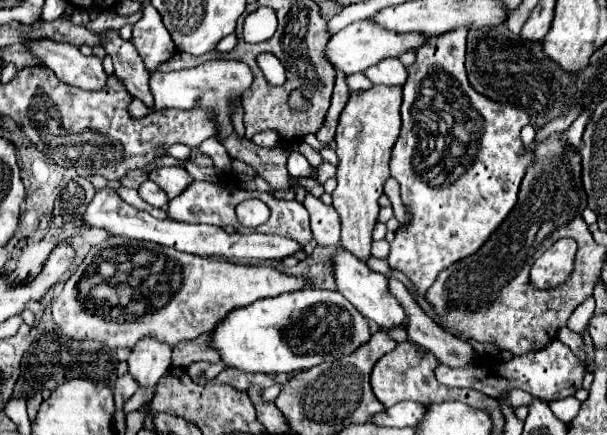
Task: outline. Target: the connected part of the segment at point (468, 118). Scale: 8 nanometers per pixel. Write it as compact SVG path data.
M459 28L459 32L441 34L435 40L435 48L417 52L415 64L407 68L409 78L403 86L403 128L391 156L391 176L401 184L401 198L411 214L411 224L397 232L387 262L391 268L405 272L419 294L427 292L443 268L477 252L485 244L487 236L491 236L515 206L519 184L533 160L531 152L519 156L523 148L519 134L529 124L527 114L519 108L495 104L471 88L465 74L465 38L467 32Z

